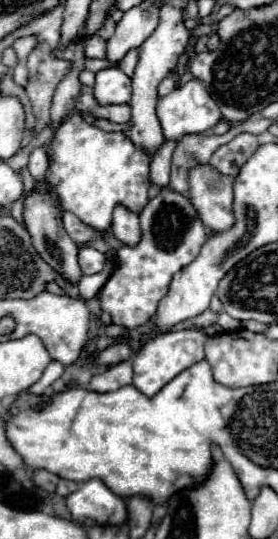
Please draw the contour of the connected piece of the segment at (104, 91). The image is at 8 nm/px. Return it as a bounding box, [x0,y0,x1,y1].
[94,67,130,105]

